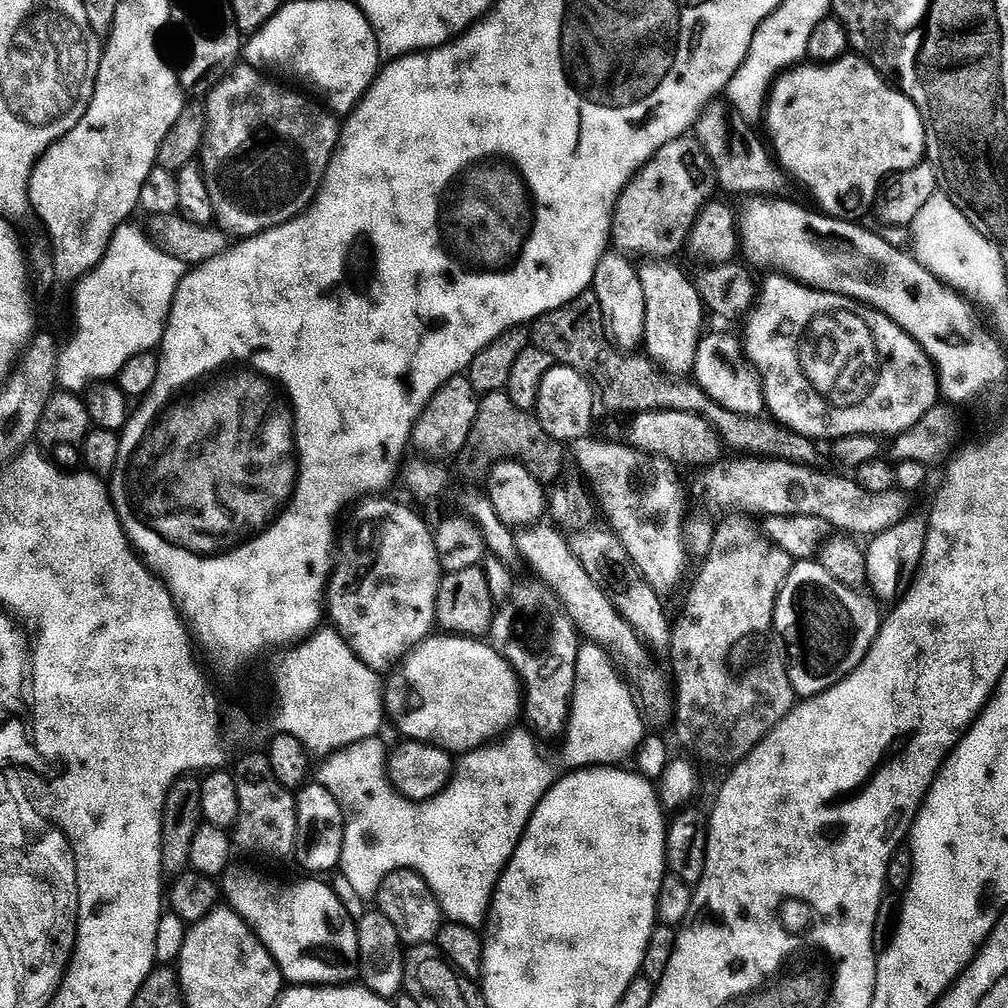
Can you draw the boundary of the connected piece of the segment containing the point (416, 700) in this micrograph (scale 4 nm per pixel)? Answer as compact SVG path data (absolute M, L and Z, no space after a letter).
M451 634L438 636L425 640L391 677L392 688L390 684L386 696L386 712L391 719L392 716L396 719L396 724L404 735L402 737L409 741L432 744L451 754L467 754L499 741L513 727L511 724L516 719L521 719L522 681L511 664L491 643Z

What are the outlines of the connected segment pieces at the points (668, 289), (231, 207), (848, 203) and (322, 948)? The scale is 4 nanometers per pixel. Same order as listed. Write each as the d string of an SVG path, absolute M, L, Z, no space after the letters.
M648 262L639 269L642 290L646 294L646 326L642 348L665 377L688 378L696 371L698 346L705 331L706 307L697 285L692 280L688 281L683 270L674 265L672 262Z
M233 67L229 76L222 77L213 86L206 103L202 143L204 184L216 215L214 224L232 238L259 236L271 228L281 228L307 212L324 182L324 173L336 153L342 131L341 121L336 121L310 97L267 80L272 78L259 68L243 67Z
M845 54L840 60L832 64L823 66L796 66L784 72L771 87L770 97L766 107L766 123L768 130L772 134L771 147L774 149L775 159L780 167L787 170L791 177L795 178L812 191L812 196L817 200L819 211L826 216L832 216L836 220L851 220L853 222L863 221L863 216L873 211L876 202L877 187L884 183L889 176L905 172L921 164L926 156L926 134L924 133L924 123L922 114L918 114L918 106L910 98L906 98L899 87L893 86L885 77L881 76L867 60L855 55Z
M229 866L222 875L222 896L237 912L249 928L253 929L257 938L266 946L268 953L276 960L285 981L292 986L323 986L335 988L349 983L348 960L359 961L360 934L357 921L352 920L346 905L340 896L320 878L304 878L297 884L287 884L284 880L271 880L252 868L236 868Z

